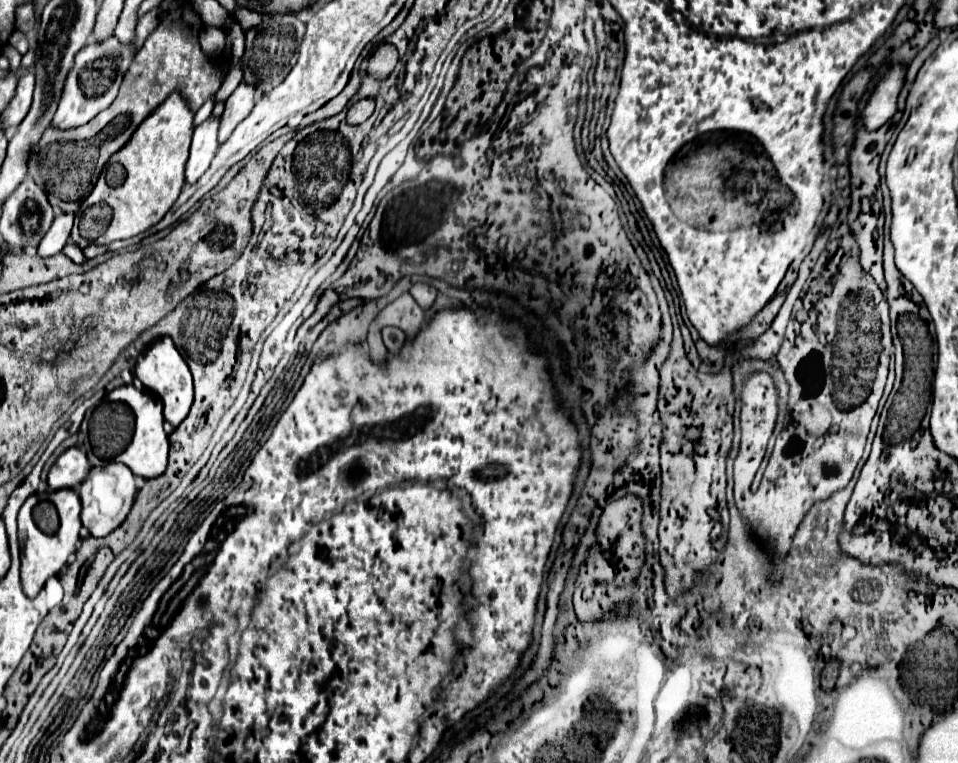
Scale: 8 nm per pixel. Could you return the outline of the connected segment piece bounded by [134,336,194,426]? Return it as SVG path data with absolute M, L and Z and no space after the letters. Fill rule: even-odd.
M162 336L158 342L148 344L140 352L140 356L136 360L134 376L144 384L144 388L154 392L162 400L162 404L164 404L164 418L172 426L178 426L188 416L192 400L194 400L194 394L192 394L192 374L190 374L190 368L186 364L186 360L182 358L178 348L170 340L170 336Z

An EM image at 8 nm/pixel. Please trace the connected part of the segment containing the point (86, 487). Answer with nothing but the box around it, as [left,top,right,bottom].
[78,462,136,538]

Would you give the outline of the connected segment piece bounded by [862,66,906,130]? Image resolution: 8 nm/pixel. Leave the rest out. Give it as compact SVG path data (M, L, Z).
M894 66L886 72L886 76L876 86L874 96L870 98L866 110L862 112L862 120L868 130L878 130L888 118L896 112L896 98L900 94L900 88L904 84L904 68Z

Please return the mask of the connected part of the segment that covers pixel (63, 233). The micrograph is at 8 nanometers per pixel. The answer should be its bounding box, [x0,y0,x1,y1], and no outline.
[38,214,74,258]

